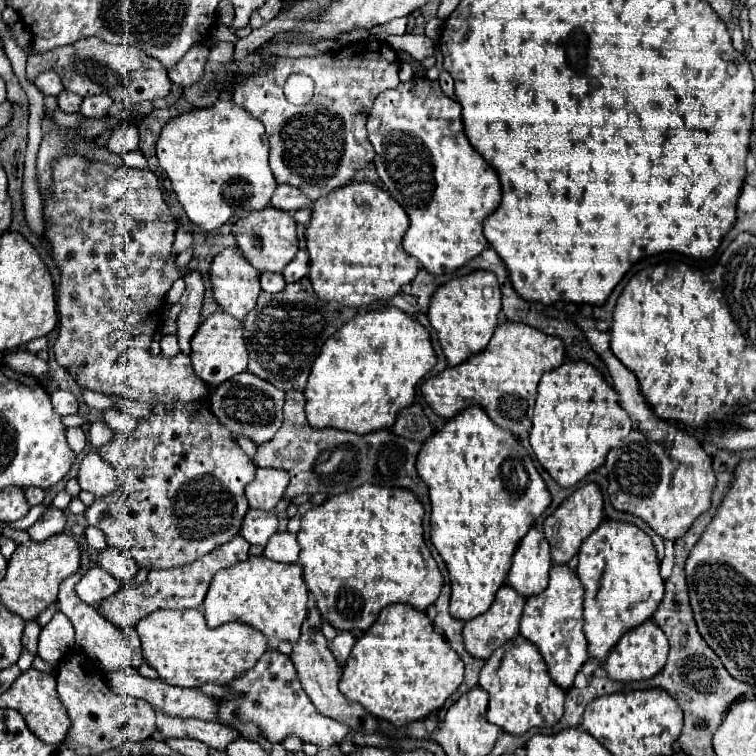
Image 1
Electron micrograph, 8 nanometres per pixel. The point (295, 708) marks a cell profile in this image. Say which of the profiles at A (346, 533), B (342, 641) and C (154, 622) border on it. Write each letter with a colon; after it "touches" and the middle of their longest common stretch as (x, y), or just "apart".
A: apart
B: apart
C: touches (251, 666)

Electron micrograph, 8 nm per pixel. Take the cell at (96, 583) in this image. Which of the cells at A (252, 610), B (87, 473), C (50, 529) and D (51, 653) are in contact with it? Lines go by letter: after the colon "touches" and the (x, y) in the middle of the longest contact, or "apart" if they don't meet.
A: apart
B: apart
C: apart
D: apart

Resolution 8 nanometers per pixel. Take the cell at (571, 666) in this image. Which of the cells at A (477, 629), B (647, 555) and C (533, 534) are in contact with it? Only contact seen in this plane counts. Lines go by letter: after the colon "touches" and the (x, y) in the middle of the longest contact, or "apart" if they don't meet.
A: touches (520, 615)
B: touches (582, 613)
C: touches (546, 585)

